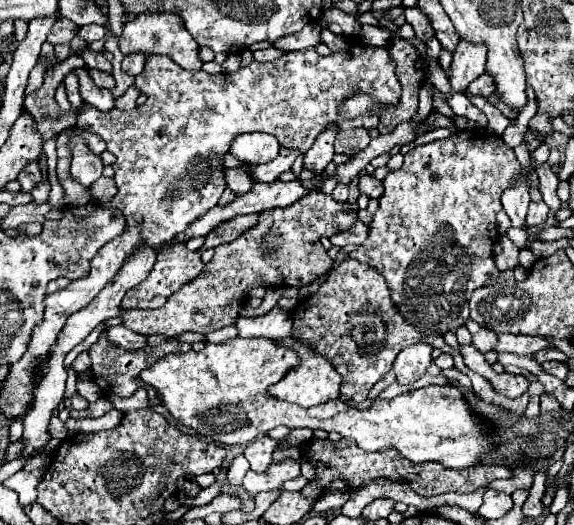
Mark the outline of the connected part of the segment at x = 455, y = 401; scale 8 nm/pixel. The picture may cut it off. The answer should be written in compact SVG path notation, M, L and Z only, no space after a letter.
M235 337L221 345L207 343L199 353L165 355L141 373L141 381L157 391L163 407L175 421L213 439L217 445L249 443L279 425L311 431L325 429L353 439L365 451L397 449L413 463L435 461L445 469L459 471L481 465L497 445L491 439L489 423L471 411L463 389L449 383L427 385L393 399L377 399L363 411L345 405L341 399L309 409L273 399L267 387L285 377L285 373L299 363L297 359L293 349L279 347L271 339Z

